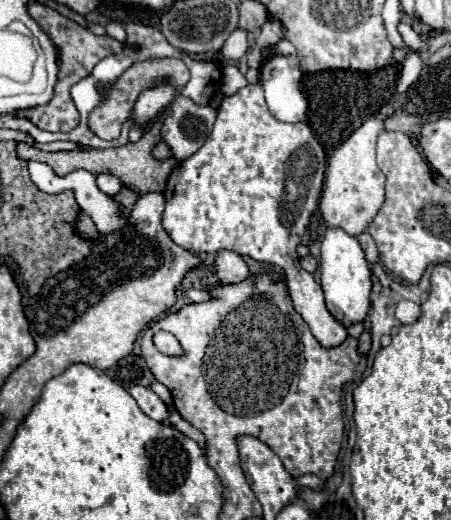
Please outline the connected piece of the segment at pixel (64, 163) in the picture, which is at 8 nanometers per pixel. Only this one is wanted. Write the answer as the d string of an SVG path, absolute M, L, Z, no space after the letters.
M155 122L153 128L149 128L139 142L135 144L125 144L125 146L119 146L119 148L107 148L107 150L93 150L93 148L77 148L77 150L71 150L71 152L41 152L25 142L19 142L17 144L17 154L25 160L39 160L39 162L47 162L49 166L53 166L53 170L61 176L73 172L73 170L89 170L91 174L113 174L121 180L121 184L137 194L147 194L147 192L163 192L165 190L165 184L167 184L167 178L171 174L171 170L177 166L177 160L175 158L169 158L169 160L157 160L151 150L161 142L161 122Z

